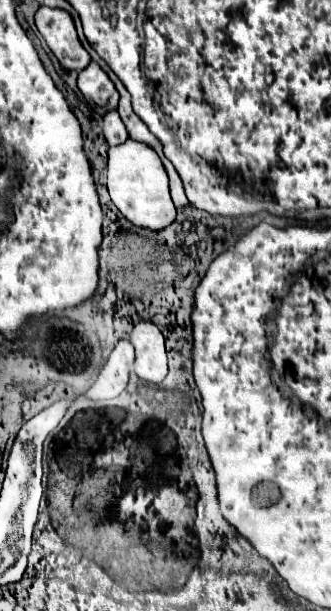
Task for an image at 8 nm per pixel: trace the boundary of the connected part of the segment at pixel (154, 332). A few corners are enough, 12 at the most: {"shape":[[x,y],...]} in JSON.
{"shape":[[141,321],[131,333],[135,373],[147,383],[167,375],[165,341]]}

